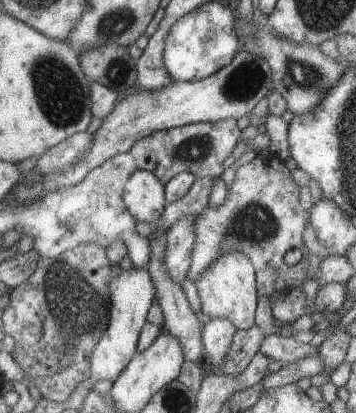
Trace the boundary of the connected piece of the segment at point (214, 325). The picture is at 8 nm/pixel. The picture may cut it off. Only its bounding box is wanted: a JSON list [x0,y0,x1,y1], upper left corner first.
[203,317,236,373]

